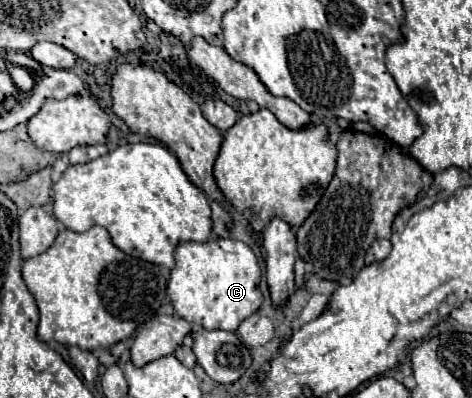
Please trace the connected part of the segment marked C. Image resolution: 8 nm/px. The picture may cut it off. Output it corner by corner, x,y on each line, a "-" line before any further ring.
208,239
206,243
188,241
176,249
176,267
170,273
168,295
176,313
204,329
236,331
238,325
256,313
264,301
260,291
262,271
252,249
234,239

